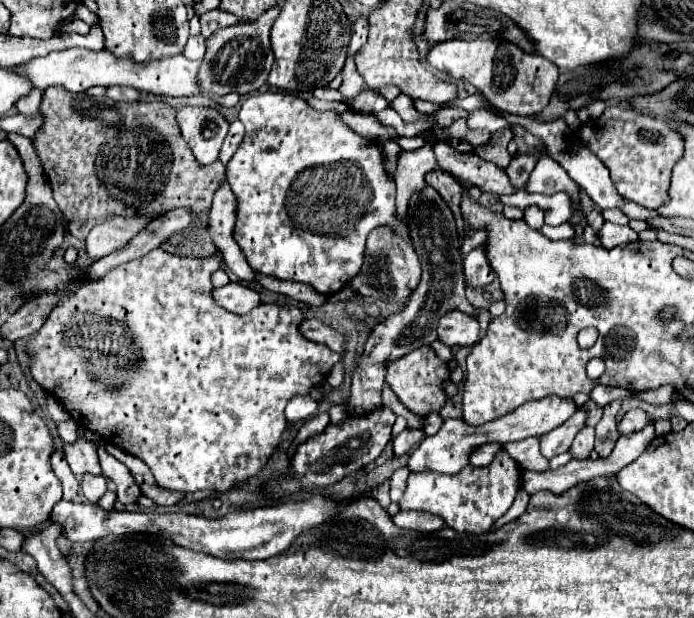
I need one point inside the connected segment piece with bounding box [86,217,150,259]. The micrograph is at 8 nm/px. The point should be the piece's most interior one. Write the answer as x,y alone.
112,234

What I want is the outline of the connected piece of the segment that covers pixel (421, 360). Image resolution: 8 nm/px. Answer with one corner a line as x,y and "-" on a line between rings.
432,347
414,349
412,353
386,363
386,383
392,387
396,397
404,403
404,407
422,419
430,413
440,413
444,403
448,401
448,395
444,391
444,381
448,379
450,379
448,363
444,363
434,353

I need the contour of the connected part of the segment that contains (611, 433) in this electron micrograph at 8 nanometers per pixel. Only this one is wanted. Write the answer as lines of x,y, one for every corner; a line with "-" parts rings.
615,400
604,407
603,417
595,427
594,449
598,451
600,457
608,457
618,441
618,431
616,431
616,415
621,407
621,401

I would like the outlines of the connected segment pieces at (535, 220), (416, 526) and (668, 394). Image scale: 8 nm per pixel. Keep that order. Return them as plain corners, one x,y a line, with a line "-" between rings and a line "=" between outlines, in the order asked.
530,205
530,207
524,209
524,221
526,221
532,229
540,231
540,227
544,225
544,211
542,211
538,205
=
400,511
392,521
402,529
414,529
414,531
438,531
444,527
442,517
424,513
424,511
=
666,385
662,389
654,389
654,391
642,393
640,399
646,401
646,403
652,403
652,405
666,405
666,403
672,401
672,393
674,393
674,389
670,385

